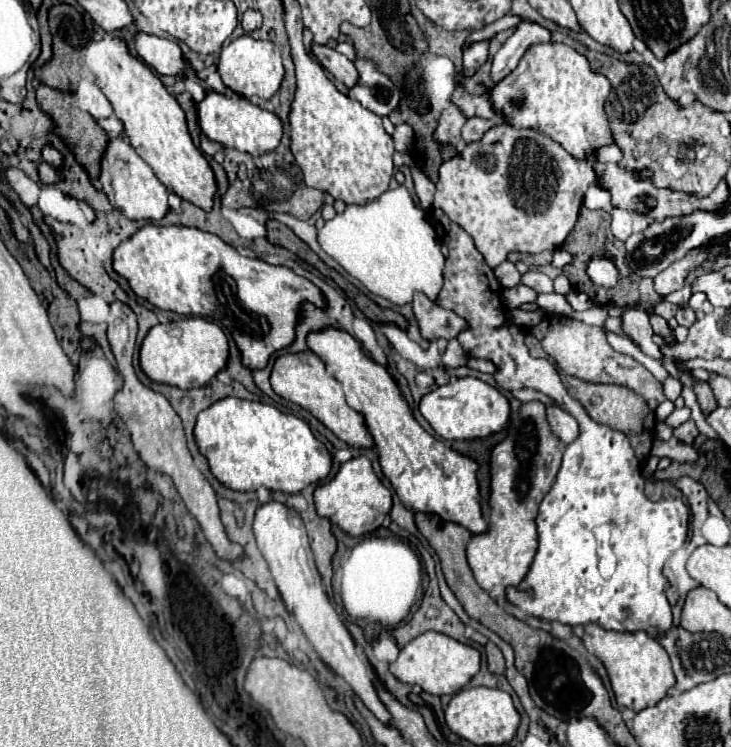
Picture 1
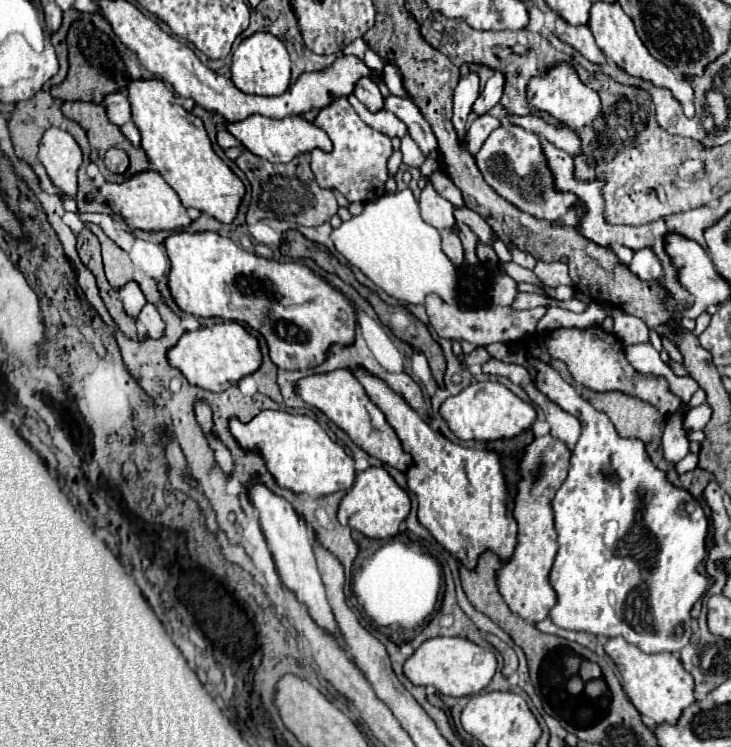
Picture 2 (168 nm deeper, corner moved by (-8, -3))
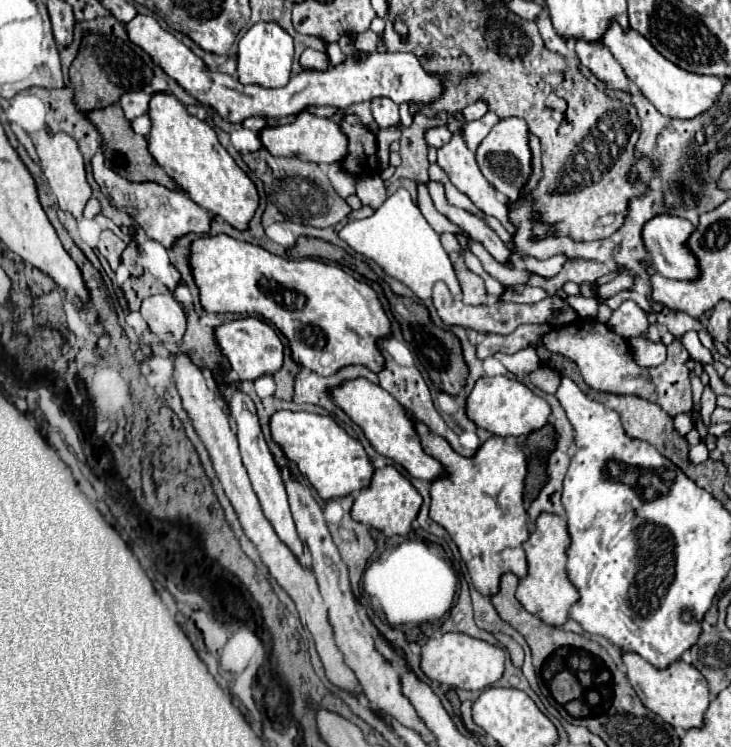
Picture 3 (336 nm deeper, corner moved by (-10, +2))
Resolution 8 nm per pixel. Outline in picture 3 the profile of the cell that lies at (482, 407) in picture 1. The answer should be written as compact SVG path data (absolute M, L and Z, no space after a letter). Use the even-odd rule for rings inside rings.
M481 377L465 403L467 417L479 427L499 437L521 437L547 423L551 407L545 399L537 397L529 387L509 377Z

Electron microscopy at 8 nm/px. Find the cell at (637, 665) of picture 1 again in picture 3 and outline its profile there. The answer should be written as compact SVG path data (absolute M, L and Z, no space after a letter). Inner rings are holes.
M625 651L623 663L627 667L627 679L635 693L639 695L641 703L657 713L663 721L667 721L677 731L687 731L691 727L699 727L703 723L703 713L709 705L709 687L705 677L689 663L685 661L673 661L665 669L653 667L649 661L645 661L641 655Z

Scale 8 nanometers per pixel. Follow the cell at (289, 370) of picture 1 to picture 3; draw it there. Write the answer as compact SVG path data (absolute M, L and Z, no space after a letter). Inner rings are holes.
M357 377L351 381L343 381L341 385L329 389L329 395L331 395L333 403L339 409L343 409L349 415L349 419L363 429L363 433L369 439L373 449L377 453L393 459L395 463L399 463L405 471L409 471L411 477L417 477L417 479L431 483L433 479L445 475L443 467L423 451L419 435L415 431L415 425L405 415L403 405L399 405L399 401L395 401L395 397L391 397L385 389L367 381L365 377Z

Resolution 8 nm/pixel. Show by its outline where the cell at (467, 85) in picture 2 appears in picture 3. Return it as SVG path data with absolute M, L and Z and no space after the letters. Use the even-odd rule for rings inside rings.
M455 131L453 137L451 137L451 141L445 143L445 145L439 149L437 165L449 175L451 183L475 203L477 209L481 209L485 215L491 215L491 217L499 219L501 225L503 225L511 235L517 233L517 227L509 221L509 207L507 207L509 201L507 201L507 199L497 199L497 191L495 191L495 187L493 187L493 185L483 177L483 173L479 171L479 165L477 165L477 161L475 161L475 153L467 149L467 145L465 145L465 137L463 137L461 131Z

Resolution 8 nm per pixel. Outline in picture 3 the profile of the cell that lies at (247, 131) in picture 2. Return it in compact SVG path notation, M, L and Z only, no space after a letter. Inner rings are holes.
M301 111L295 117L295 121L287 123L287 125L263 127L261 141L263 141L263 147L273 157L297 157L301 161L313 161L313 163L337 163L347 153L347 139L341 133L339 125L325 117L317 117L309 111Z

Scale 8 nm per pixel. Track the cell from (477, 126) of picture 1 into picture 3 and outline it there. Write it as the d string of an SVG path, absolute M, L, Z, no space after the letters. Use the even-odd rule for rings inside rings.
M485 113L481 119L477 121L469 121L465 125L465 141L467 141L467 147L471 151L475 151L479 147L479 143L485 139L485 135L491 131L491 127L499 121L499 117L495 113Z

